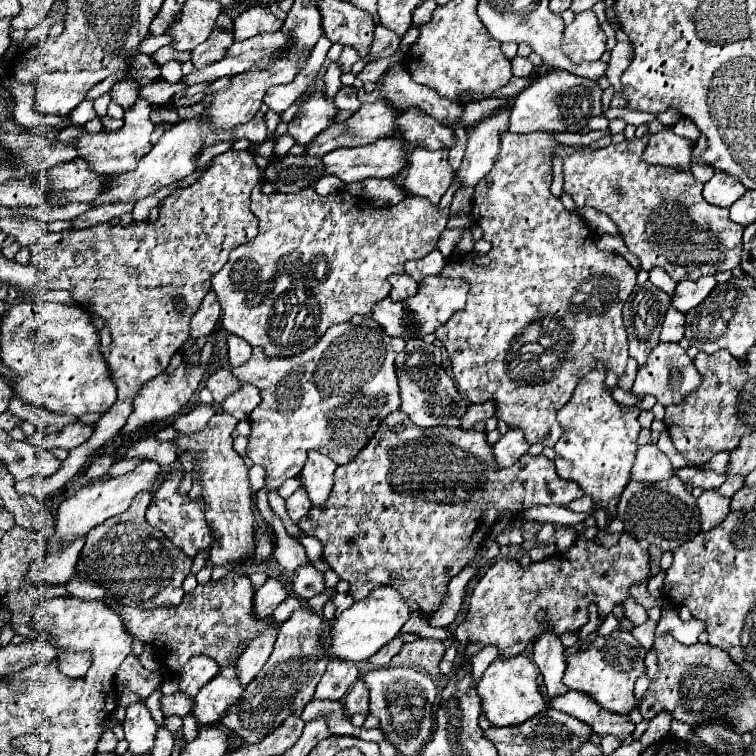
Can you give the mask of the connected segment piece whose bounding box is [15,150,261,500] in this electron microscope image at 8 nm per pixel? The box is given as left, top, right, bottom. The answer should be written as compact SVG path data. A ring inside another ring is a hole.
M229 150L213 158L213 164L203 172L203 176L187 186L175 190L167 196L161 204L159 220L157 222L133 222L129 226L113 226L113 224L99 224L85 230L63 230L63 232L47 232L39 242L31 244L31 264L43 270L43 290L67 290L71 292L73 300L81 304L87 312L93 312L105 320L105 326L111 330L113 344L109 346L109 356L106 358L111 380L117 386L117 402L101 414L99 422L93 428L93 434L87 442L73 448L61 468L45 478L45 480L21 480L15 488L21 494L31 494L37 500L45 500L57 494L71 478L85 470L91 462L95 452L117 436L127 422L127 414L131 414L131 398L141 390L145 382L165 372L173 354L187 342L189 338L189 324L193 314L197 312L203 296L211 290L211 274L219 272L231 250L239 244L251 240L257 234L257 218L251 212L251 190L261 180L259 166L255 164L255 156L245 152Z

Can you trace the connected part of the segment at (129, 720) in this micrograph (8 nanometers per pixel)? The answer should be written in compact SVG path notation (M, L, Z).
M143 700L129 704L127 716L123 720L123 728L125 728L125 740L129 742L129 750L133 754L143 754L143 752L149 752L153 748L155 732L159 728L153 722Z

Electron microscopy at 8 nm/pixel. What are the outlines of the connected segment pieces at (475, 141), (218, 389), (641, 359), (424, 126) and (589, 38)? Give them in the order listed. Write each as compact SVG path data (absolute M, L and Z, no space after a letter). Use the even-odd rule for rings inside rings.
M503 108L499 114L485 118L483 122L479 122L479 126L473 126L467 132L467 150L459 170L455 172L455 178L461 182L461 188L473 188L483 176L489 174L499 154L499 138L501 132L507 130L507 120L509 110Z
M219 368L207 378L205 386L211 390L211 394L215 398L215 404L221 404L231 392L235 392L239 388L239 380L229 370Z
M647 280L643 286L635 286L631 292L631 298L627 298L623 306L623 326L627 330L627 340L629 340L629 356L637 360L639 366L647 364L647 354L657 346L659 334L661 334L661 324L665 318L665 312L669 308L671 296L659 290L657 286L651 286Z
M407 108L399 116L399 130L409 146L423 146L427 150L449 150L457 144L457 136L449 126L441 126L419 108Z
M591 10L575 16L575 20L563 32L563 54L571 62L599 60L605 52L605 34Z

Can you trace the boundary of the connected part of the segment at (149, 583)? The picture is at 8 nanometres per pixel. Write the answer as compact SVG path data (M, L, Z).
M139 492L129 510L99 524L89 532L89 552L83 552L77 562L77 572L83 572L95 582L115 582L115 588L107 592L115 596L123 606L155 608L177 606L183 600L183 580L191 570L191 558L187 558L169 538L157 528L147 524L145 510L151 502L151 492Z

